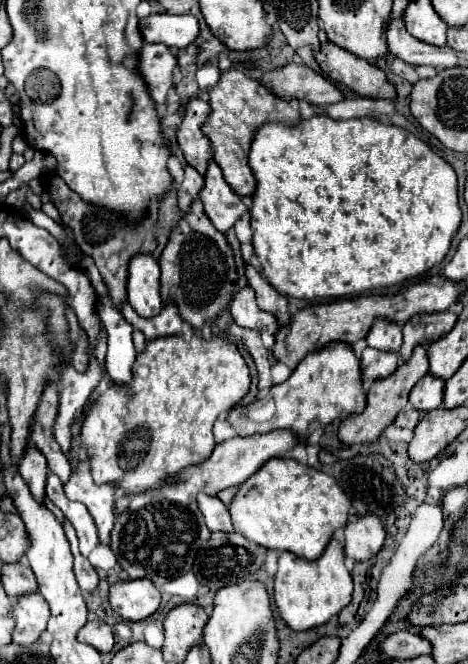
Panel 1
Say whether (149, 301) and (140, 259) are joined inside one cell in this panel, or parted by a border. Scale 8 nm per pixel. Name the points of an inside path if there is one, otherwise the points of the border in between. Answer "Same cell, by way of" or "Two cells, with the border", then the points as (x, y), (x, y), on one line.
Same cell, by way of (151, 300), (142, 286)

